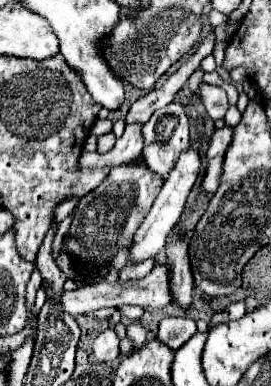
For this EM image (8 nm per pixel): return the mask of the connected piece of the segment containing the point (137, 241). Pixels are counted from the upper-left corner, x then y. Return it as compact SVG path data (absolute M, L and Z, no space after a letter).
M193 140L189 144L189 148L185 152L181 152L181 156L177 158L173 170L169 172L169 176L165 178L163 186L161 186L161 192L157 194L151 210L147 212L145 220L139 224L137 228L137 234L133 236L133 244L129 246L129 256L127 256L127 262L129 264L137 264L137 262L143 262L147 258L153 258L159 250L163 250L165 246L165 238L167 234L171 232L171 228L179 222L181 218L181 212L185 208L185 202L187 202L187 196L191 192L191 188L195 186L197 182L197 176L201 172L201 158L199 158L199 142Z

